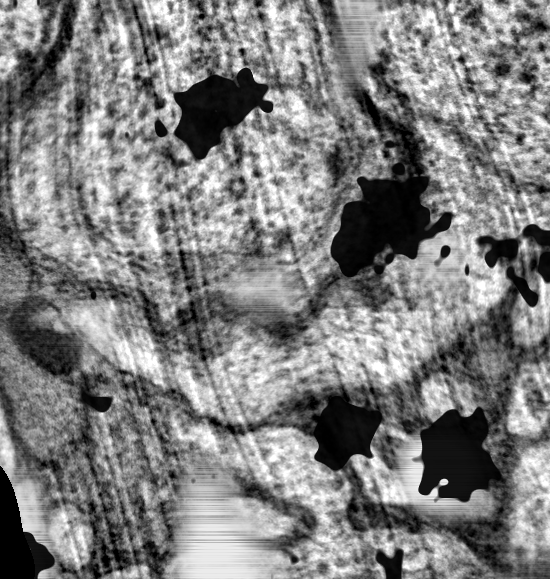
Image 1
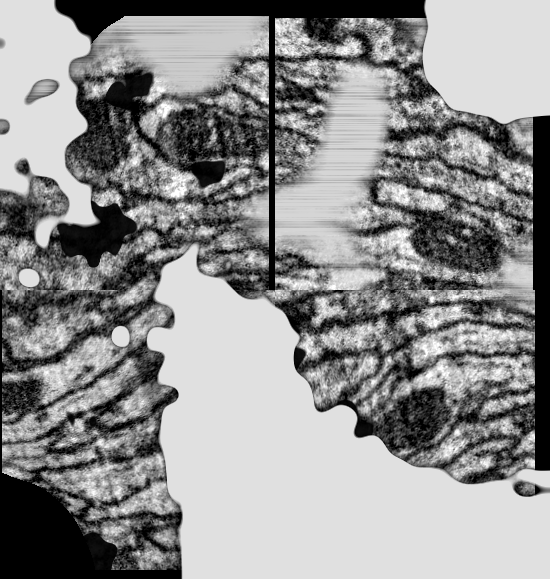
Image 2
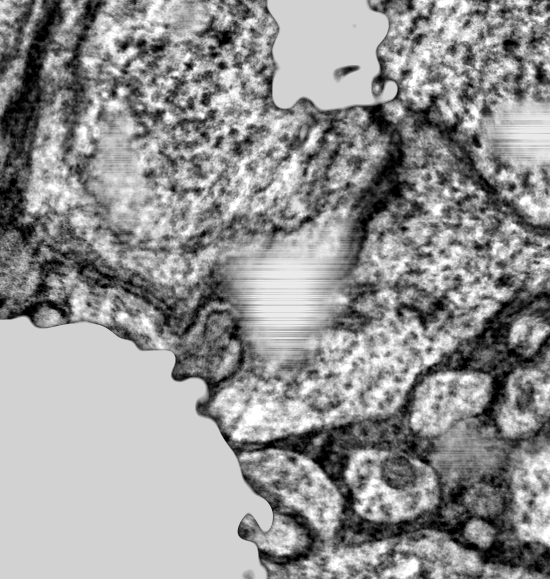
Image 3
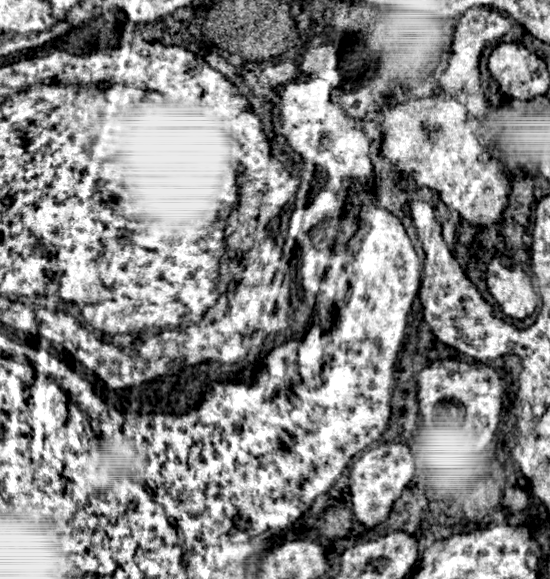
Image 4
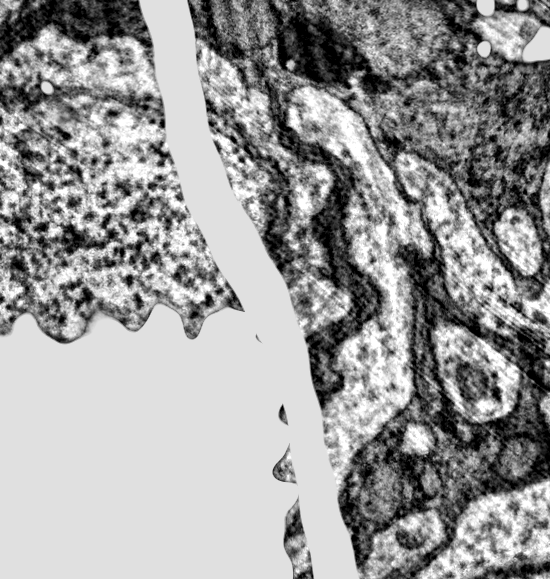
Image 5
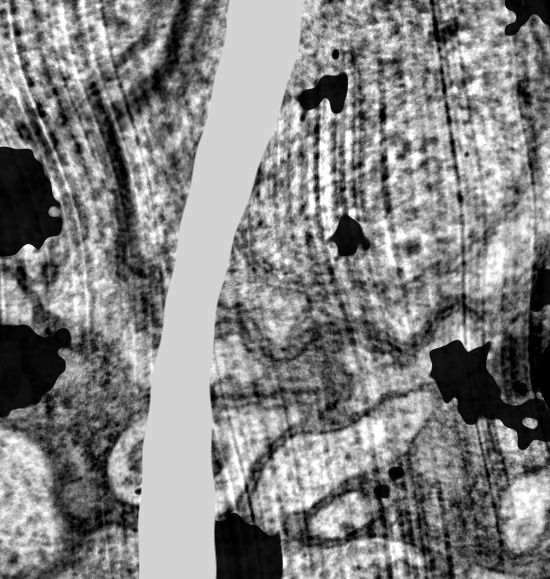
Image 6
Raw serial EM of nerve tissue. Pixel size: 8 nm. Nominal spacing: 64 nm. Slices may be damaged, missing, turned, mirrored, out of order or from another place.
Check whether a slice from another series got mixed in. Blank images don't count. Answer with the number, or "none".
2

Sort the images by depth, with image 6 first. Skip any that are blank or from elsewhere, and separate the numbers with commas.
6, 5, 1, 4, 3

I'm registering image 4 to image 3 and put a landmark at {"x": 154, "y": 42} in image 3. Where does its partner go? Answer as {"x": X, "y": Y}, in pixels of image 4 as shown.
{"x": 20, "y": 147}

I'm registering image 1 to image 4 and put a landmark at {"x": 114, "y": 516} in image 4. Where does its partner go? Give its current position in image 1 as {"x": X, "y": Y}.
{"x": 499, "y": 128}

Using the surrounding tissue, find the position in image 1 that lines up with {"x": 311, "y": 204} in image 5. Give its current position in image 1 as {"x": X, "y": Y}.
{"x": 188, "y": 308}

